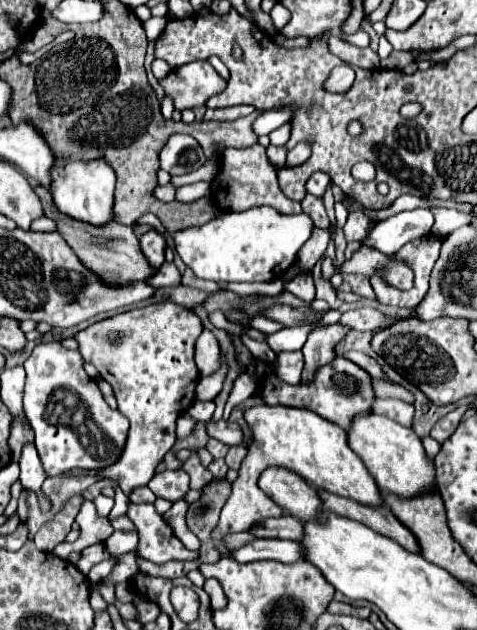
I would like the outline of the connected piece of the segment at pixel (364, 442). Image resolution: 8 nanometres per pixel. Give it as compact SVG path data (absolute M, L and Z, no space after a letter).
M367 412L355 416L355 422L351 422L351 428L347 430L347 444L363 460L381 492L393 492L401 498L411 498L423 494L425 490L435 490L435 466L427 460L423 444L411 428L401 426L387 416Z

